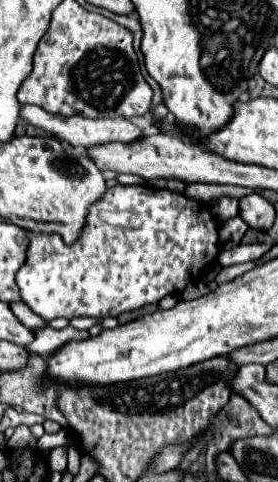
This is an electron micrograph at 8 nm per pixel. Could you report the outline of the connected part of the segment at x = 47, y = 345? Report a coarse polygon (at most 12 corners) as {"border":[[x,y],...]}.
{"border":[[38,330],[26,350],[52,354],[72,340],[86,340],[86,330]]}

